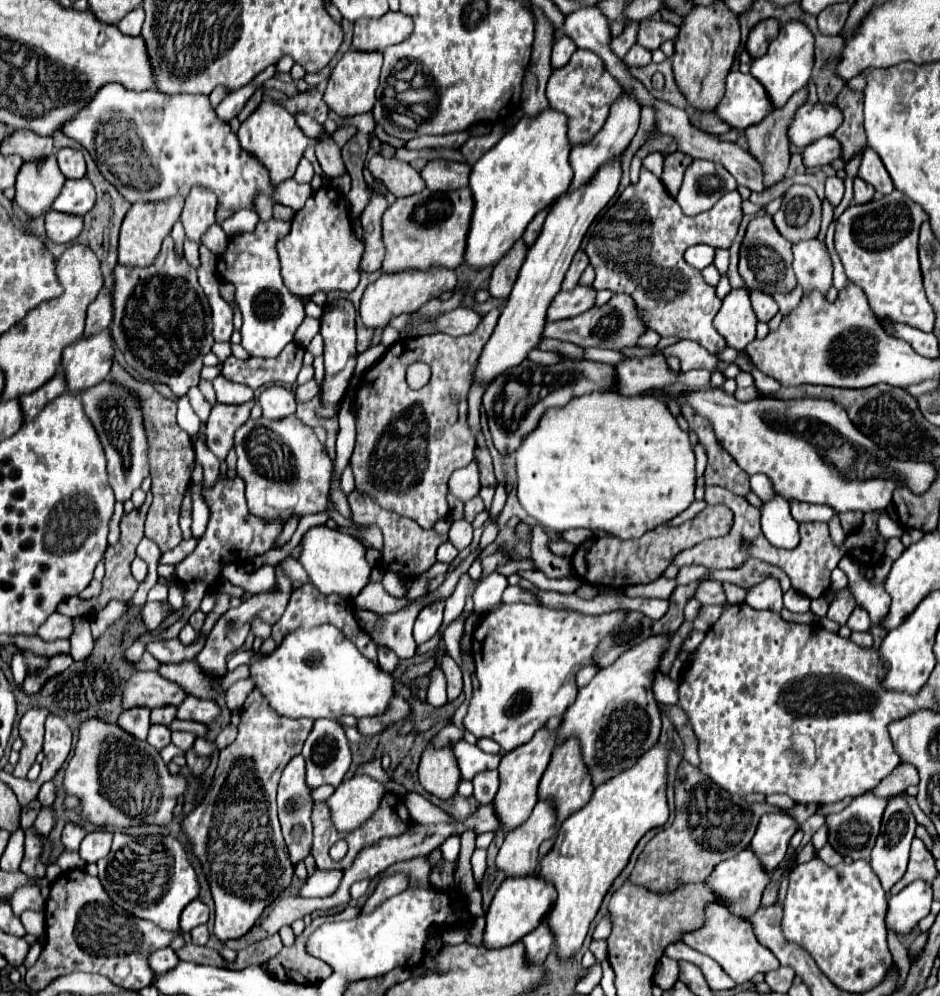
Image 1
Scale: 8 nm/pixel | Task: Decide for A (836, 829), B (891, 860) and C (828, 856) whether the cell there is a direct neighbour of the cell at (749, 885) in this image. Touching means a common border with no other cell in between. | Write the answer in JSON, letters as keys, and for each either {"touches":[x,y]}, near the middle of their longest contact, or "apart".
{"A":"apart","B":"apart","C":"apart"}

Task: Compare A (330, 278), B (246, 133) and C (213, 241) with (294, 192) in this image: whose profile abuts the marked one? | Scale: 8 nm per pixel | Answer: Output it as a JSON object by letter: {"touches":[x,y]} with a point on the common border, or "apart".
{"A":{"touches":[304,203]},"B":{"touches":[284,181]},"C":"apart"}

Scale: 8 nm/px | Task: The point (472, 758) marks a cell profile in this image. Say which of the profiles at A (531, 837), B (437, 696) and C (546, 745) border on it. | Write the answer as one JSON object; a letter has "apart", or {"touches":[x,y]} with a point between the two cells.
{"A":"apart","B":"apart","C":{"touches":[499,762]}}

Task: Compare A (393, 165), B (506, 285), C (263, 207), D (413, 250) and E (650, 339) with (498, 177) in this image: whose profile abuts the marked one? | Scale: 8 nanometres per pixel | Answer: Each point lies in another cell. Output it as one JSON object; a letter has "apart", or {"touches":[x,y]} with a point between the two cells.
{"A":"apart","B":{"touches":[508,250]},"C":"apart","D":{"touches":[470,223]},"E":"apart"}

